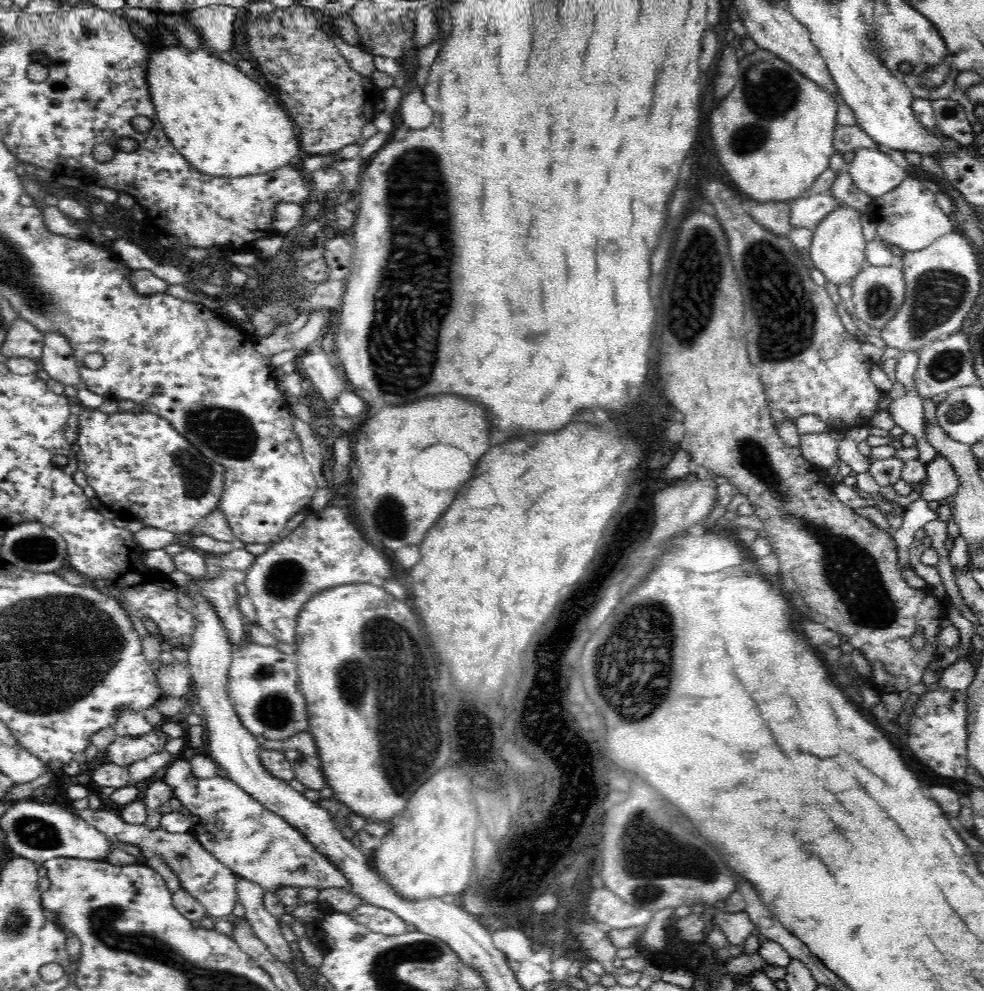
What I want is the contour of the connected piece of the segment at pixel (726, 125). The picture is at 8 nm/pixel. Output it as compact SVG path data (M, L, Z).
M764 49L740 53L739 71L732 92L710 114L710 132L722 160L720 164L734 186L746 194L749 203L794 200L810 190L814 180L829 167L830 156L835 152L836 100L832 93L808 79L790 63Z

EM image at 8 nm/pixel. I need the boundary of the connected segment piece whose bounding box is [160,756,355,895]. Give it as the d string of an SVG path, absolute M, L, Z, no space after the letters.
M178 756L168 765L160 780L171 788L173 797L182 803L183 808L189 810L192 822L190 832L236 876L246 878L274 894L283 887L312 886L318 891L339 888L355 895L348 878L326 855L316 851L300 830L254 800L228 777L198 778L192 773L190 760Z

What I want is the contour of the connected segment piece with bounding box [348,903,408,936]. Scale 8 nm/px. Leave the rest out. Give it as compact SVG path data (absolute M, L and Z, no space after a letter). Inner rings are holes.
M363 903L348 913L356 922L367 926L374 933L399 936L408 932L407 923L394 912Z

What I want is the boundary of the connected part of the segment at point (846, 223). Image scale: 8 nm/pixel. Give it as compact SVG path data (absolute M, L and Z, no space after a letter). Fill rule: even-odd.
M842 203L832 214L824 216L824 220L821 220L813 231L810 254L812 262L815 268L824 274L827 282L836 284L836 286L854 280L867 262L865 258L867 241L862 225L860 225L861 214L862 211Z

